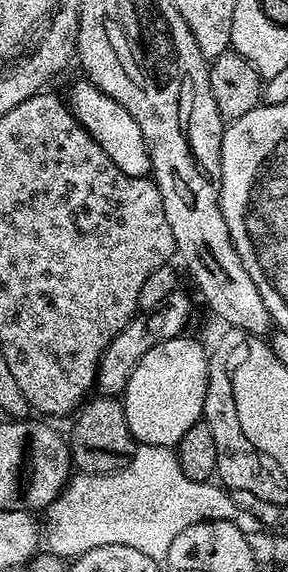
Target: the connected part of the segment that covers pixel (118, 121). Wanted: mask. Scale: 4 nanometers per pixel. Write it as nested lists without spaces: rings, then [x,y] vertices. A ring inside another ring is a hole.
[[[84,77],[78,79],[78,83],[70,89],[69,95],[67,94],[69,110],[83,125],[83,129],[87,129],[87,133],[99,145],[99,149],[103,149],[103,153],[107,153],[107,157],[111,157],[115,169],[127,173],[127,177],[146,178],[151,171],[149,154],[147,145],[139,133],[139,125],[135,125],[135,117],[131,117],[131,113],[127,113],[127,109],[123,109],[123,105],[119,105],[117,101],[107,97],[88,79]]]

